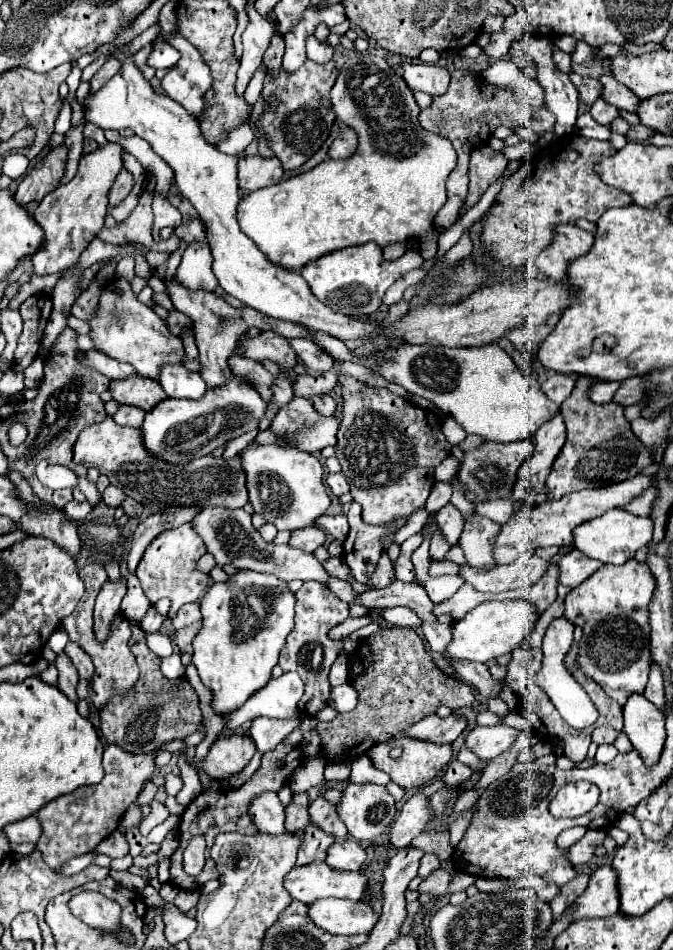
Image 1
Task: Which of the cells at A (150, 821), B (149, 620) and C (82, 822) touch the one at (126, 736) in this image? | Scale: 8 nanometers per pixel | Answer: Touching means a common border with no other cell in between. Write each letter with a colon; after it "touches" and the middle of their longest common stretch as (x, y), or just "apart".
A: apart
B: touches (141, 628)
C: touches (128, 751)

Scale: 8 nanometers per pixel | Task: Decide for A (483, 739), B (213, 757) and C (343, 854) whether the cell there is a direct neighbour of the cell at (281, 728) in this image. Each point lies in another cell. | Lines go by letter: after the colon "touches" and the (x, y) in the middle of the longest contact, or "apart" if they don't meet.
A: apart
B: touches (253, 741)
C: apart

